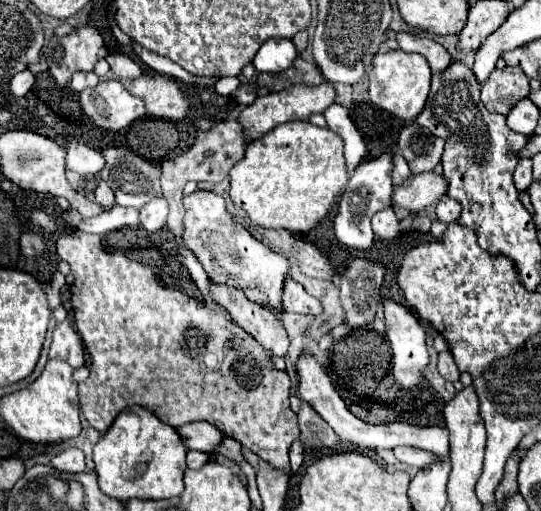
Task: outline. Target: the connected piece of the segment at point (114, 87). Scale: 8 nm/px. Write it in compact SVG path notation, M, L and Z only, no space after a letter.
M102 80L96 88L84 90L80 104L86 116L106 130L124 130L134 120L146 116L142 100L132 96L118 80Z

